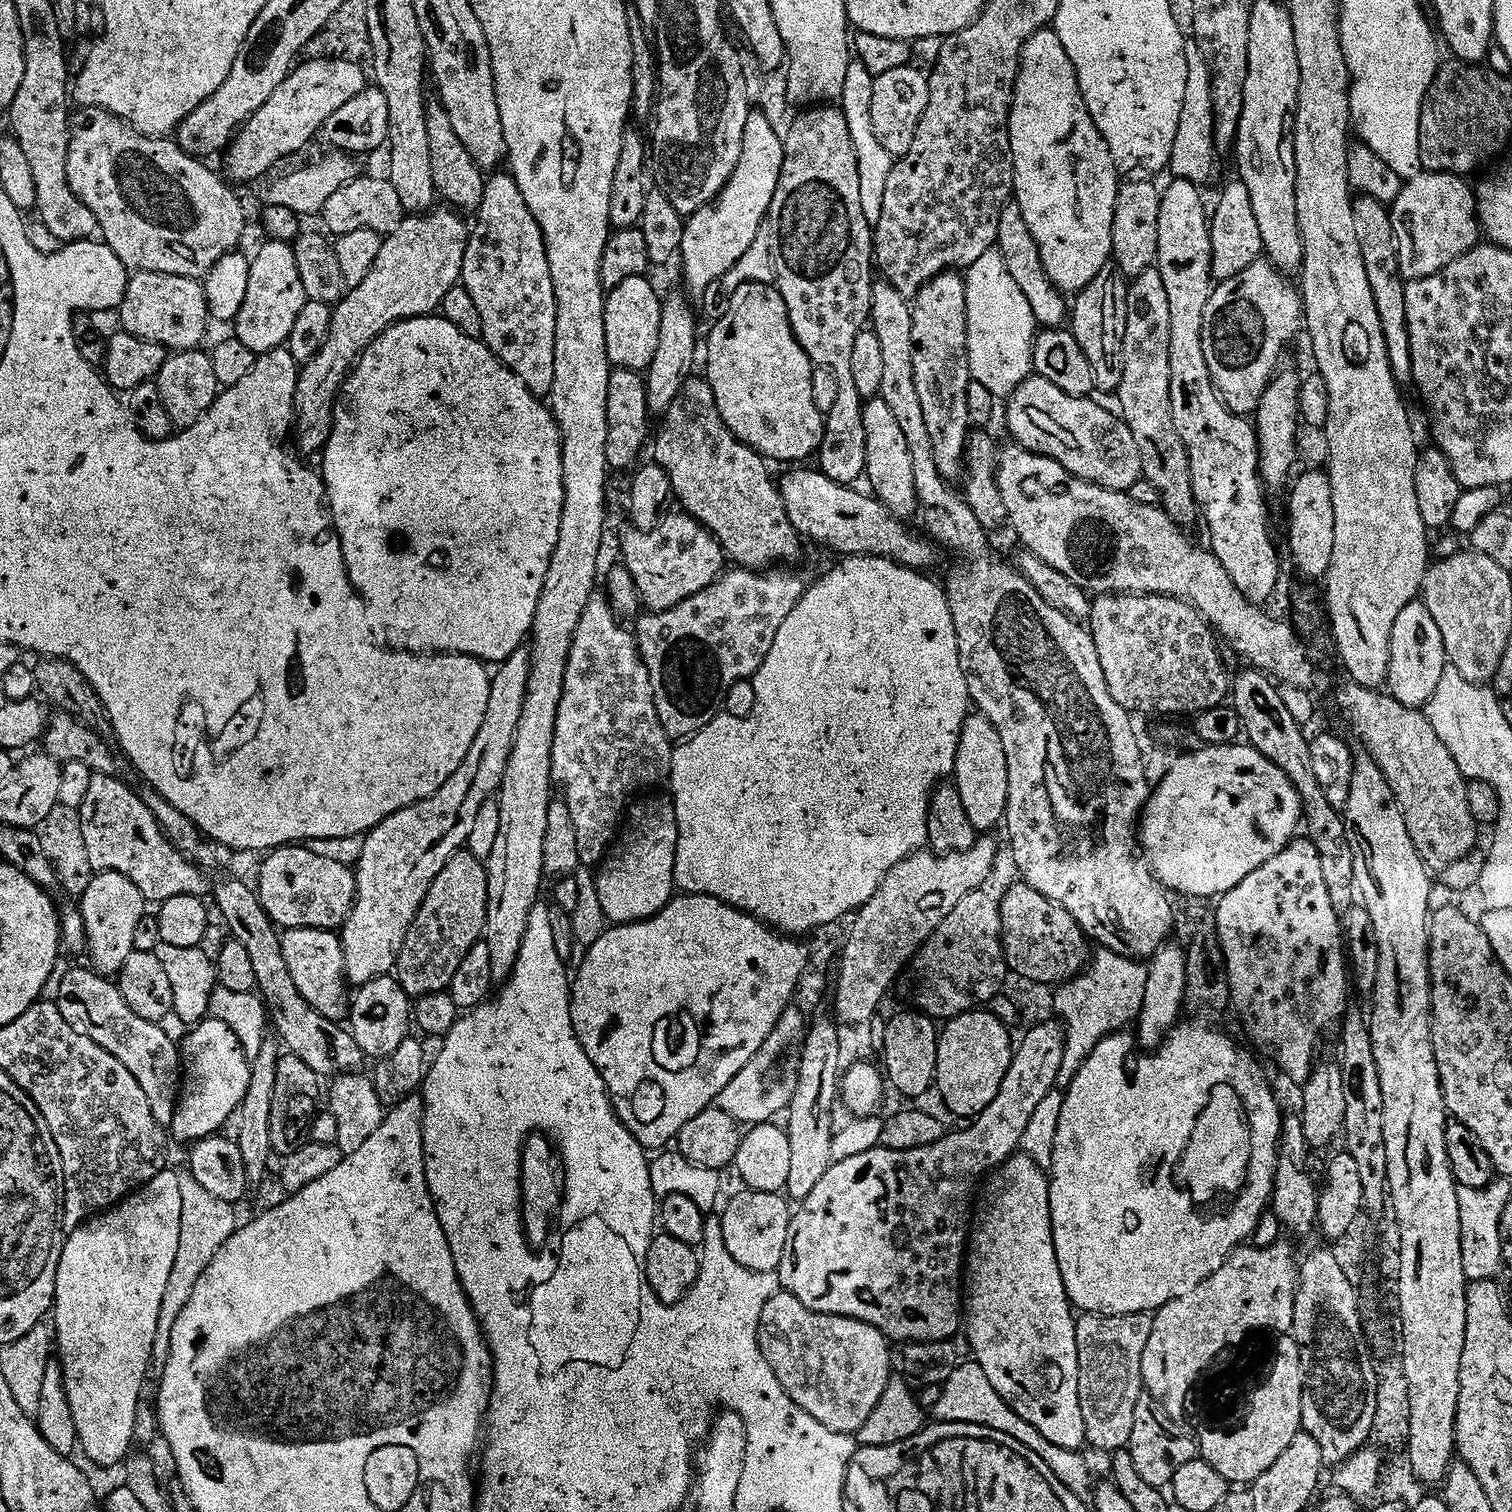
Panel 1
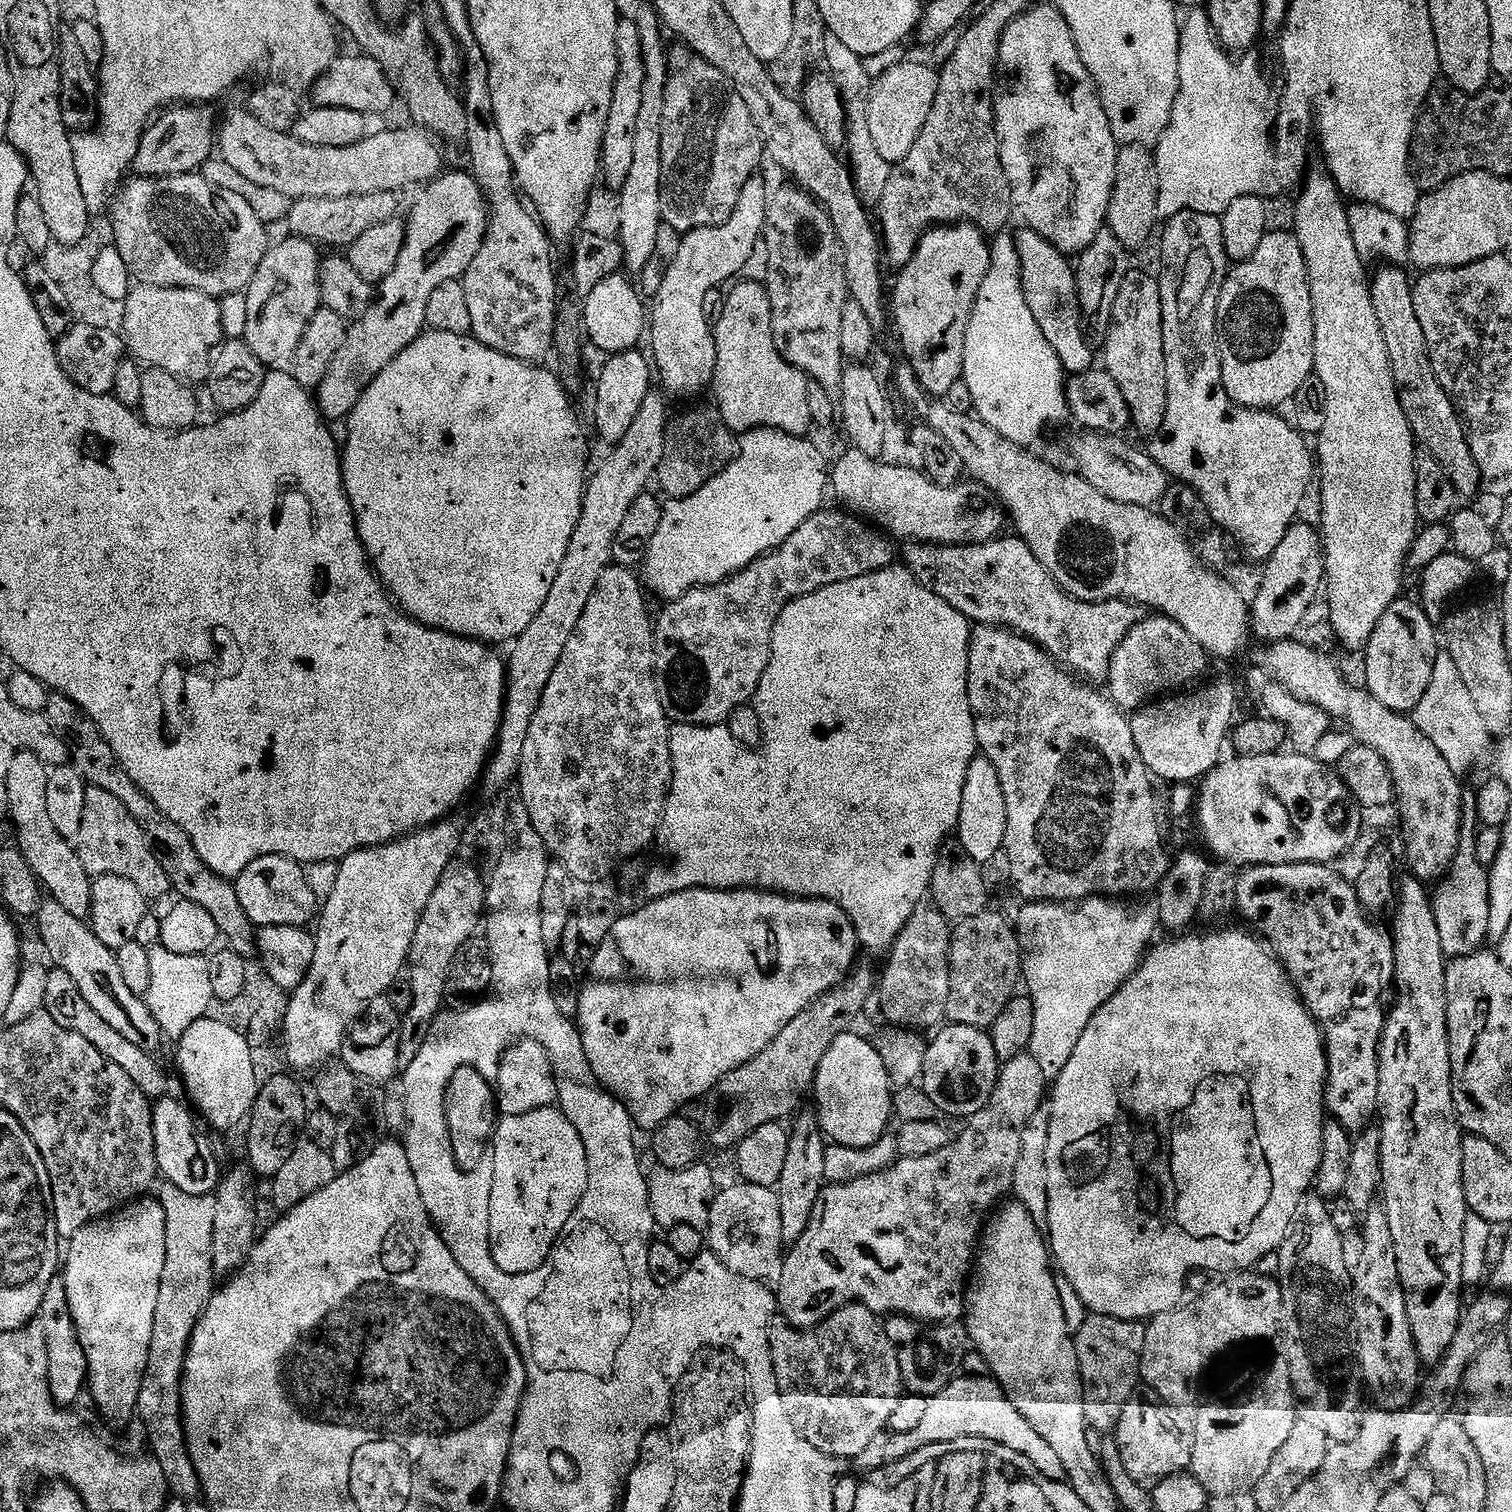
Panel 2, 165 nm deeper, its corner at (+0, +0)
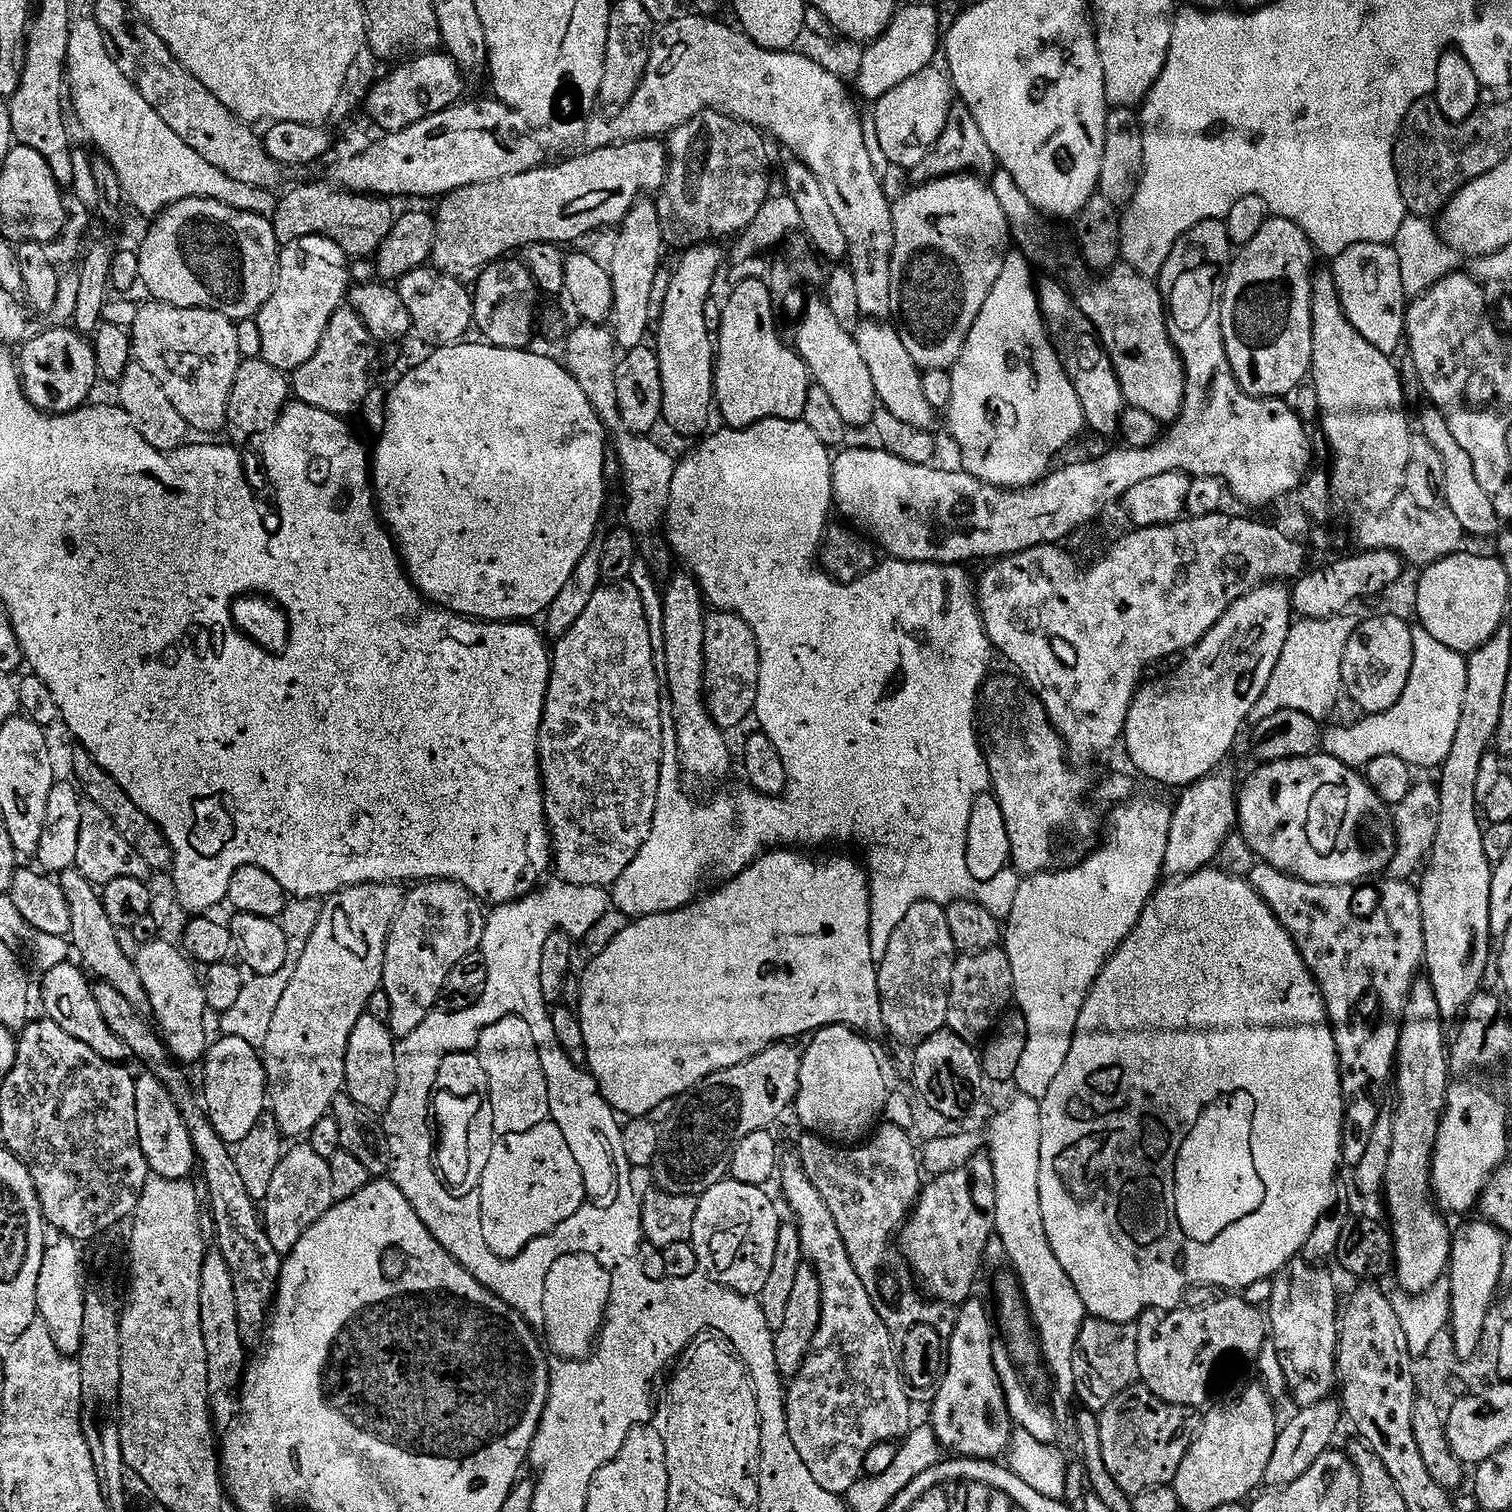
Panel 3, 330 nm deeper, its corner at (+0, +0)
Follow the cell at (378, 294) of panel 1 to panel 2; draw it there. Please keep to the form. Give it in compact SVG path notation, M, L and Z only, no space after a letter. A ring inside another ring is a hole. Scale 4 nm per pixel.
M445 171L423 189L412 213L406 216L406 242L394 270L375 289L370 310L348 324L346 342L338 350L314 399L325 421L347 421L364 391L406 350L423 336L430 298L443 283L459 281L488 233L488 202L471 171Z

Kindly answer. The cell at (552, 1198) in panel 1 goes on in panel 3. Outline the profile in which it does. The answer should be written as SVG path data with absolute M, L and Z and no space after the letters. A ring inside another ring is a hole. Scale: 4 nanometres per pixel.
M552 1116L542 1117L542 1122L532 1124L528 1132L500 1142L486 1170L484 1196L479 1198L486 1214L482 1218L486 1220L482 1228L484 1249L503 1260L516 1259L534 1238L544 1238L566 1218L574 1216L584 1198L574 1162L572 1145Z

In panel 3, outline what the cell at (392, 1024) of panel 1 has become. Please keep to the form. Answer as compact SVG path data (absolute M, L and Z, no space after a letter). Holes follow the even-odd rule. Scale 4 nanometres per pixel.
M368 1013L354 1026L347 1043L346 1074L344 1075L346 1094L371 1112L382 1114L391 1104L397 1086L394 1047L395 1039L385 1021L380 1021Z

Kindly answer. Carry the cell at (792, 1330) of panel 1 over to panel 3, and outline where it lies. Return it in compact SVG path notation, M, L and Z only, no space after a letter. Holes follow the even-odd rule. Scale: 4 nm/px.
M816 1228L816 1232L804 1232L800 1239L804 1260L814 1266L820 1264L842 1264L843 1268L828 1268L819 1273L820 1278L820 1325L808 1347L800 1369L791 1377L786 1388L786 1414L788 1433L794 1442L794 1450L806 1463L806 1470L813 1475L814 1482L822 1489L839 1496L847 1495L853 1482L863 1473L863 1462L870 1448L878 1443L903 1439L913 1427L912 1404L908 1401L909 1389L900 1375L900 1367L890 1342L890 1330L882 1322L866 1286L848 1264L846 1246L842 1235L832 1228Z

